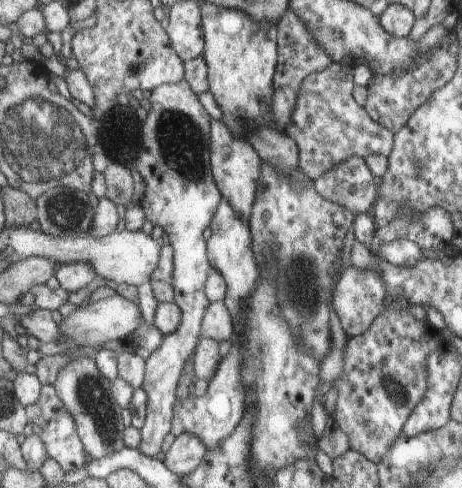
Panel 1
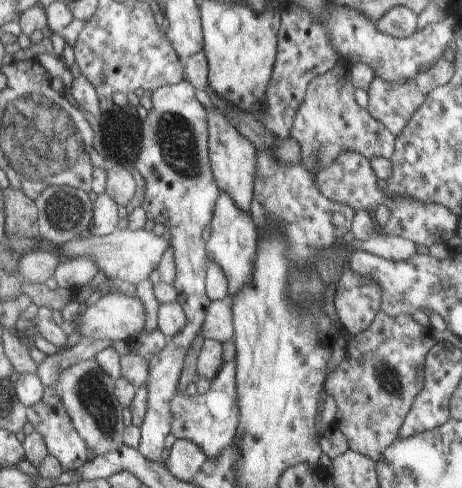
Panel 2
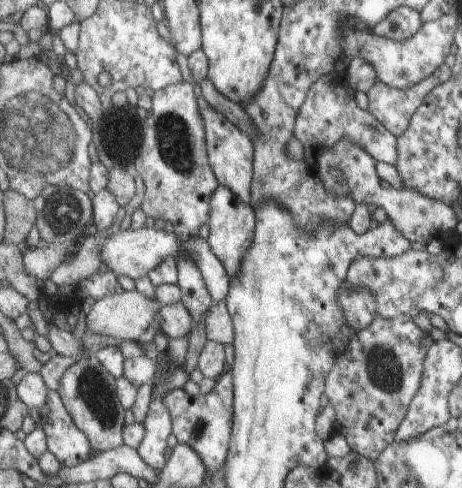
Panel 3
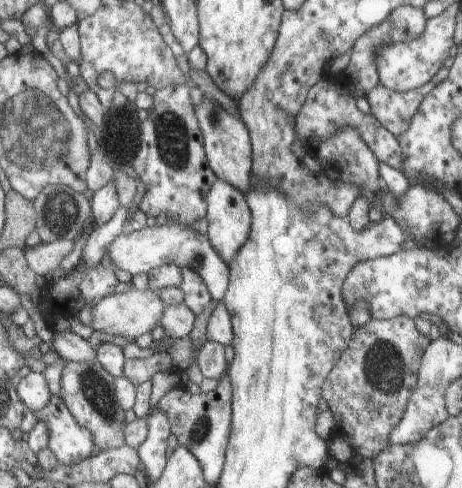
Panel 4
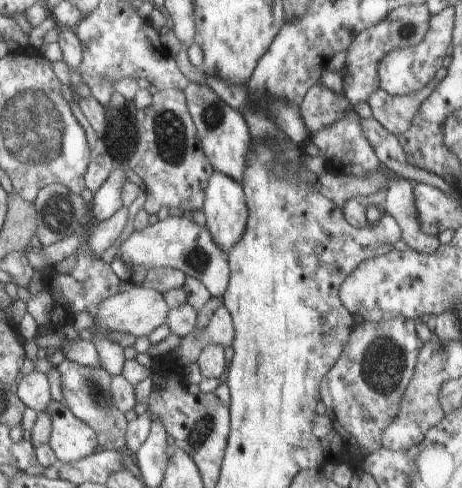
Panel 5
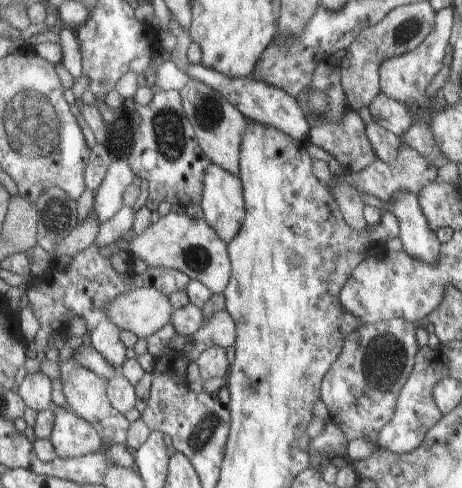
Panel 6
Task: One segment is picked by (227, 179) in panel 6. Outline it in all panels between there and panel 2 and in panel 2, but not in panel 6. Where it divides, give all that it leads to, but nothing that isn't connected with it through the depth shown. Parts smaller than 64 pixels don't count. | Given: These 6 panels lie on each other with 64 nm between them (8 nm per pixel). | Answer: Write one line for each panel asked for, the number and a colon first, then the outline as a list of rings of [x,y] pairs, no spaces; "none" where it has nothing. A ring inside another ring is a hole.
2: [[[221,192],[221,196],[217,198],[215,210],[213,210],[213,218],[209,222],[211,226],[211,236],[205,244],[205,254],[209,260],[217,262],[223,270],[225,276],[229,280],[229,296],[235,294],[253,274],[253,258],[257,254],[257,244],[259,244],[259,228],[251,216],[251,212],[239,208],[239,204],[235,204],[231,194]]]
3: [[[217,186],[217,190],[213,192],[213,196],[209,198],[209,220],[205,222],[209,226],[209,236],[207,242],[211,246],[211,252],[223,262],[223,266],[227,268],[227,274],[231,278],[237,276],[237,266],[241,264],[241,258],[245,256],[245,250],[253,244],[253,232],[255,232],[255,208],[251,204],[245,204],[243,200],[239,200],[239,196],[235,196],[235,192],[231,192],[227,186]]]
4: [[[215,180],[207,192],[207,216],[205,218],[207,218],[207,236],[209,236],[211,246],[215,248],[215,252],[219,252],[219,256],[227,264],[231,264],[233,256],[247,242],[249,232],[251,232],[253,216],[245,200],[245,194],[225,180]]]
5: [[[213,172],[209,178],[209,184],[207,184],[207,190],[205,190],[203,214],[207,218],[205,226],[211,232],[215,244],[219,244],[225,252],[229,252],[243,238],[247,218],[249,218],[249,208],[247,208],[247,198],[245,198],[243,186],[223,172]]]

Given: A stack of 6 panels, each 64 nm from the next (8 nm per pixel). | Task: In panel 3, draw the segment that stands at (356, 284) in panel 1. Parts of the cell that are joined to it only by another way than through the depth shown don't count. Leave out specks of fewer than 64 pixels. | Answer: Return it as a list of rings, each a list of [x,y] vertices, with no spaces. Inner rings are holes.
[[[343,282],[339,296],[337,296],[337,302],[343,308],[347,324],[355,332],[365,330],[377,318],[377,302],[373,300],[373,296],[367,290],[349,292],[347,282]]]

